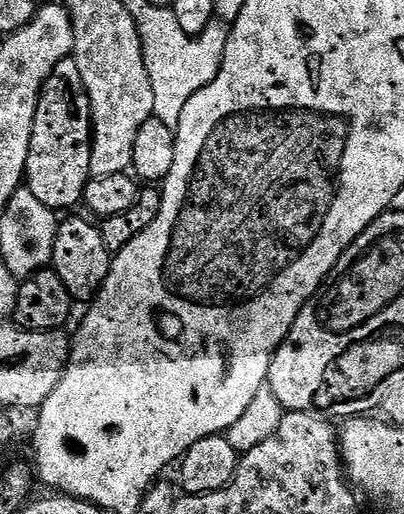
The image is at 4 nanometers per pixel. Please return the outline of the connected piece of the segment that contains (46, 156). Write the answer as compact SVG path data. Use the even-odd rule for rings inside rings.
M74 56L61 59L53 67L53 75L43 85L33 119L29 143L25 189L45 207L62 211L71 209L89 189L91 176L91 104L81 83Z

